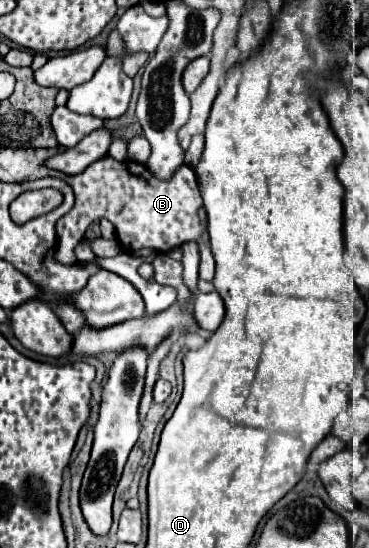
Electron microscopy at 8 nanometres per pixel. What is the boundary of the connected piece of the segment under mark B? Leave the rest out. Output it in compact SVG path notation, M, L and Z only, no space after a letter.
M105 155L79 175L61 175L61 171L55 171L55 175L67 181L75 191L73 209L63 215L55 227L55 260L63 265L77 261L75 247L84 237L87 227L101 217L107 217L113 223L123 251L153 249L157 253L169 253L191 239L199 239L203 233L203 225L197 217L197 209L203 205L203 199L197 175L189 165L177 167L167 181L161 181L141 163L117 161L111 155Z

